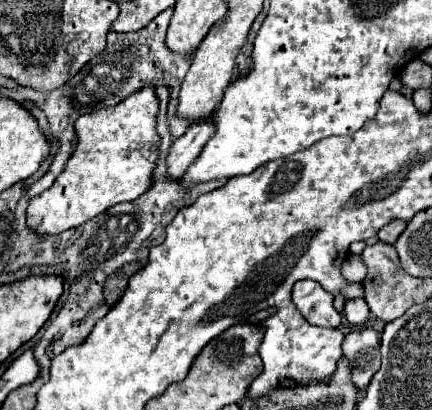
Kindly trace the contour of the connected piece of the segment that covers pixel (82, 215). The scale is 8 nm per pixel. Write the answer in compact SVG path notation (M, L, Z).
M144 86L118 106L80 116L76 120L76 150L64 164L52 188L34 196L26 210L26 226L38 238L58 236L76 228L108 208L136 200L150 188L152 170L158 158L160 138L156 134L158 98L154 86Z

